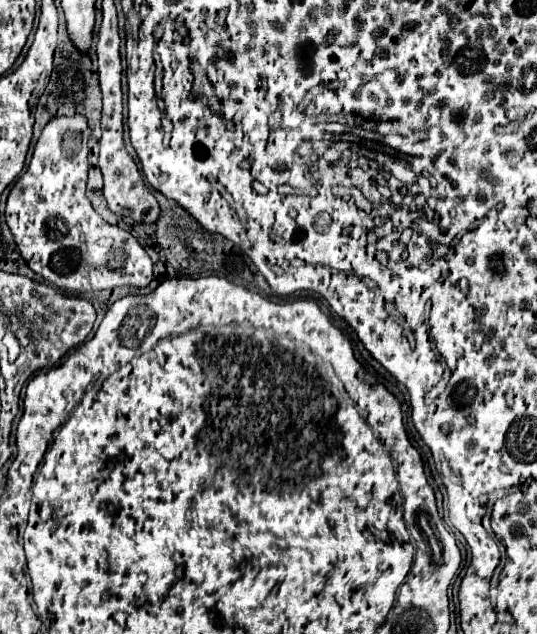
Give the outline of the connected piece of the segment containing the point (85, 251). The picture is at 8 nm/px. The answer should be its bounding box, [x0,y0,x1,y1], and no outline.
[6,115,154,293]

